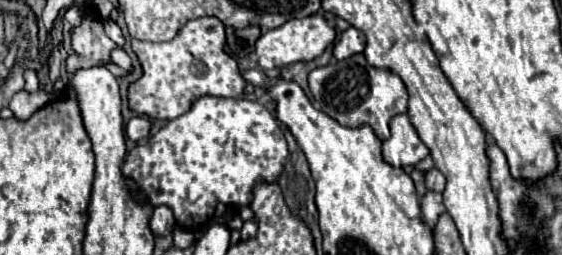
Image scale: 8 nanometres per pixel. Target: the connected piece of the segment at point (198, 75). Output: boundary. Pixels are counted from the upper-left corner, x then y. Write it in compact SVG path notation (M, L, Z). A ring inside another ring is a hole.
M200 17L188 21L182 27L182 31L172 41L166 43L148 43L148 41L132 39L132 49L136 51L142 65L142 77L134 85L130 85L130 109L134 109L140 115L148 115L152 119L174 119L186 113L186 109L190 109L190 105L194 105L194 101L204 95L224 97L224 99L242 97L246 79L242 77L236 59L224 53L224 43L226 43L224 25L216 17Z

